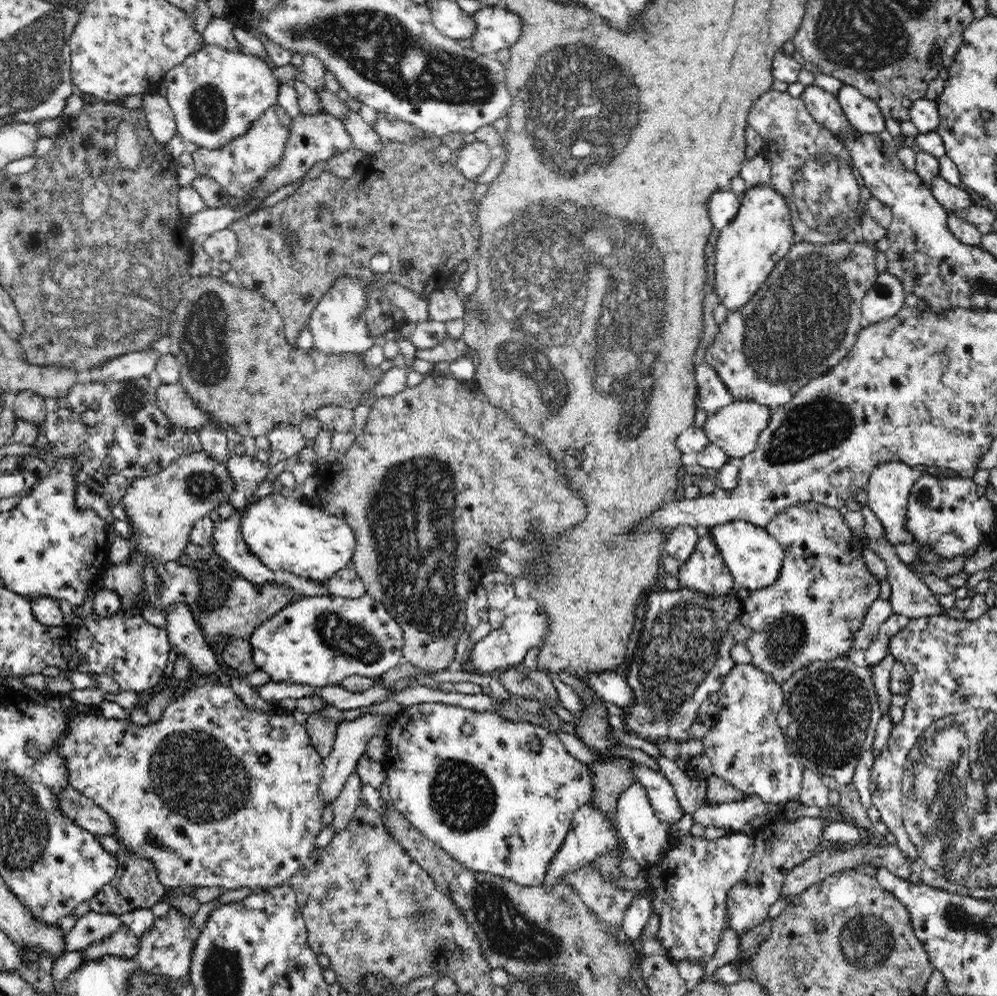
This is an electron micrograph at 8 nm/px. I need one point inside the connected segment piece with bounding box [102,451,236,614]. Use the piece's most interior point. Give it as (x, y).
(162, 508)

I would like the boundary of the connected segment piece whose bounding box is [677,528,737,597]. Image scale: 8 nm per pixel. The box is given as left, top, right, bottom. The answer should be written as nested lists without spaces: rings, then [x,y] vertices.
[[[706,528],[699,530],[698,546],[679,566],[677,578],[683,588],[708,596],[724,597],[737,588]]]

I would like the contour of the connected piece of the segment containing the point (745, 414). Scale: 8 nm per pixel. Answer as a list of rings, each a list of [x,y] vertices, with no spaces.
[[[735,400],[715,414],[708,415],[703,430],[708,441],[722,448],[729,458],[742,460],[756,450],[760,432],[768,426],[768,422],[770,422],[770,411],[766,406],[753,400]]]

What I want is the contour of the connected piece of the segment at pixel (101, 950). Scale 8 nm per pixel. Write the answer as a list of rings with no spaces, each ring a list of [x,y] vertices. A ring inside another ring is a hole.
[[[122,924],[118,932],[81,951],[85,961],[97,961],[107,955],[134,958],[138,950],[140,950],[139,937],[128,926]]]

